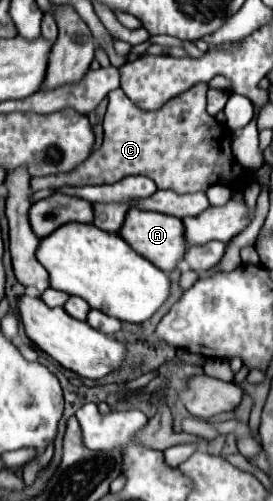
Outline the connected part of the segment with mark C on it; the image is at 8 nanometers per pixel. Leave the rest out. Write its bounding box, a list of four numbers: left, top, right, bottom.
[29,83,249,193]

